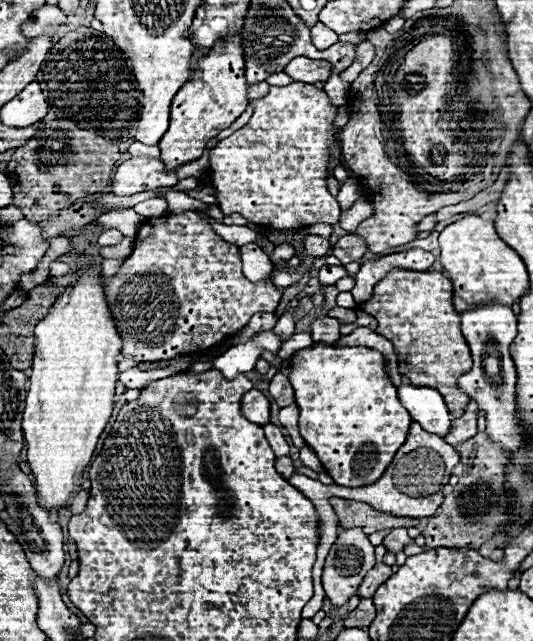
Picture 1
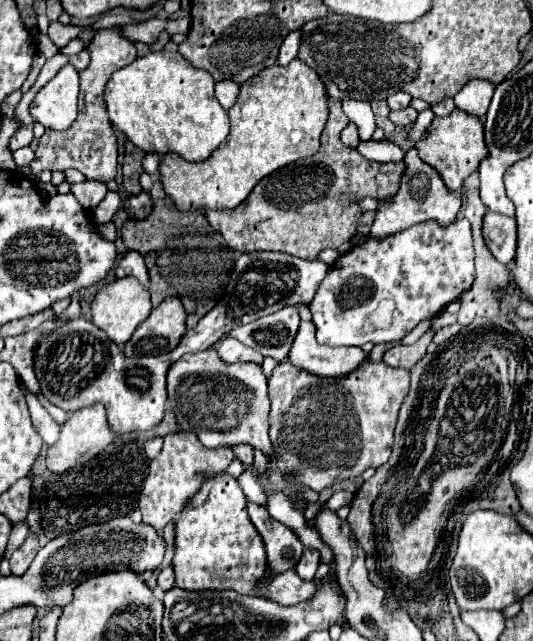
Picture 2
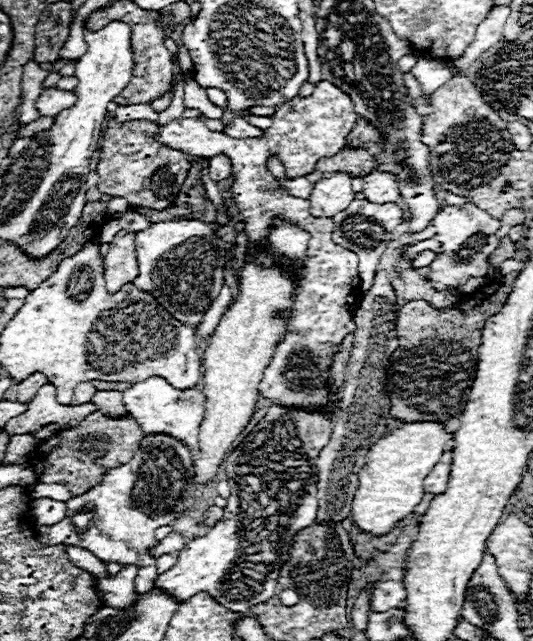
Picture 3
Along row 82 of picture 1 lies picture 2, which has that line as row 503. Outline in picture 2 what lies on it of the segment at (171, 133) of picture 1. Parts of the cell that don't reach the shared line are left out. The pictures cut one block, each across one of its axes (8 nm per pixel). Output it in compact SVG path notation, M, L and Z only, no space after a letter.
M222 472L218 476L210 476L206 484L190 498L190 504L180 512L176 520L176 536L174 536L174 558L172 566L176 572L176 586L182 590L236 590L240 594L260 596L256 590L258 578L266 572L266 550L262 538L256 528L250 524L246 512L246 496L236 478Z

